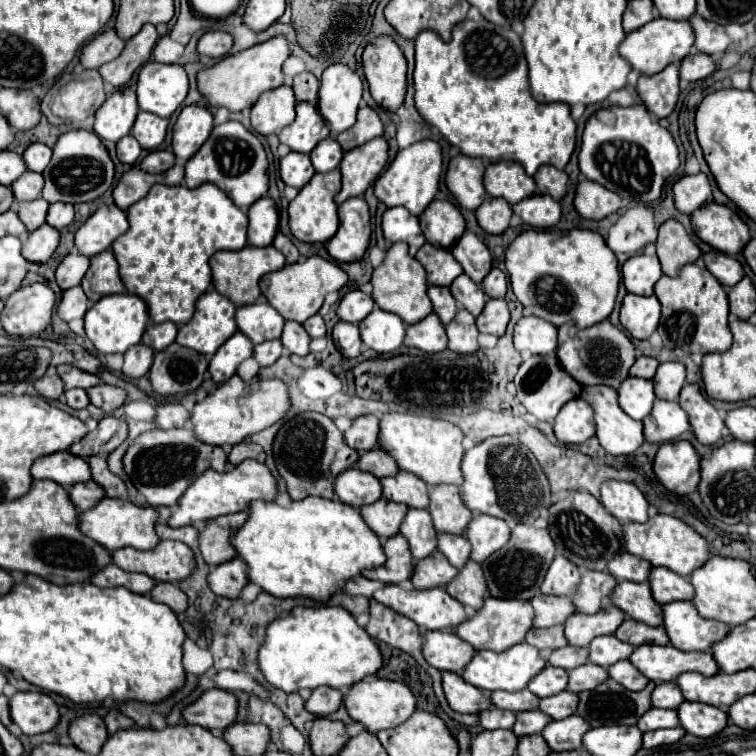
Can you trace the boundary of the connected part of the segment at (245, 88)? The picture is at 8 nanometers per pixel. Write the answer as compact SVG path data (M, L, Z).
M275 36L243 52L229 54L221 58L215 66L205 68L197 74L199 92L209 98L211 106L217 106L217 108L225 106L231 112L251 108L263 92L283 86L283 62L289 56L291 56L291 50L289 50L289 42L285 36Z

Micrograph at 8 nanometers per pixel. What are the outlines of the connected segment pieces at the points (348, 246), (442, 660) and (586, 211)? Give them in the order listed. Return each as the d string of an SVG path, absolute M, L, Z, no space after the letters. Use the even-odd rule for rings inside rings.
M349 198L343 202L343 208L339 208L339 230L337 234L327 242L327 252L337 262L355 262L361 260L371 238L371 216L367 202L359 198Z
M431 630L423 632L423 658L437 670L461 672L465 664L473 658L475 648L455 636L451 630Z
M583 180L577 186L575 194L575 210L589 220L603 220L605 216L617 212L621 208L621 196L609 192L605 186Z

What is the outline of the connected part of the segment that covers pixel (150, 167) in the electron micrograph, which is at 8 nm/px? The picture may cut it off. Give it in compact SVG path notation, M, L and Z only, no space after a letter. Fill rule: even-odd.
M155 150L151 154L147 154L143 160L141 160L141 170L145 172L151 172L151 174L161 174L165 170L169 170L171 166L175 164L175 154L173 152L167 152L167 150Z

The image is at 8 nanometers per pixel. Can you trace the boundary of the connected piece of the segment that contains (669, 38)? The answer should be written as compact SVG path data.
M655 18L649 24L641 26L639 30L627 34L625 38L627 40L621 44L619 52L641 74L657 74L665 66L673 62L681 62L691 52L691 46L695 44L695 36L689 20L667 20L667 18Z

